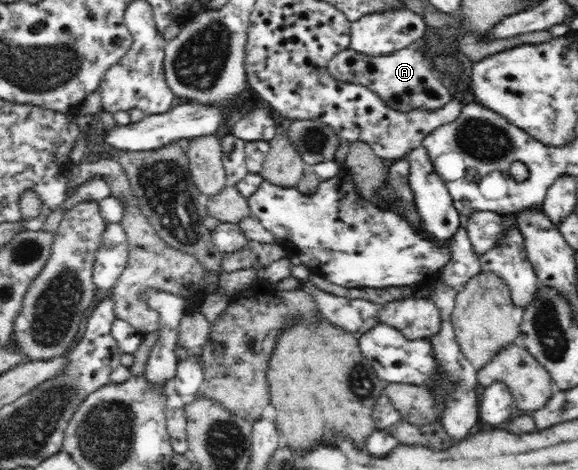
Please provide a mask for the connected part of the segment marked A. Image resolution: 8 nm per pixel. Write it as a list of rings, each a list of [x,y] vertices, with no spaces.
[[[416,45],[387,56],[366,56],[350,48],[343,49],[328,62],[327,70],[330,77],[340,83],[367,86],[384,105],[396,110],[408,111],[416,109],[416,105],[424,105],[424,109],[442,109],[451,99],[449,89]]]

